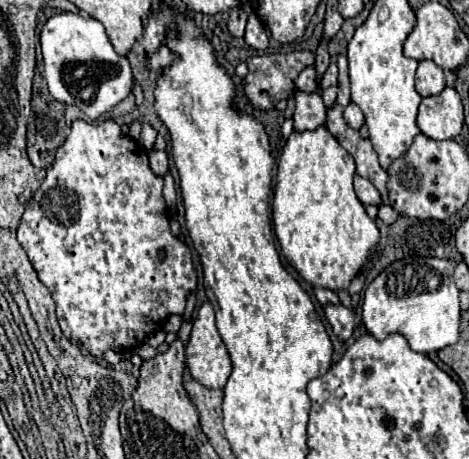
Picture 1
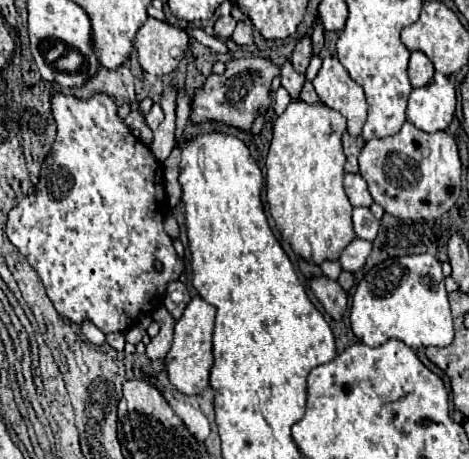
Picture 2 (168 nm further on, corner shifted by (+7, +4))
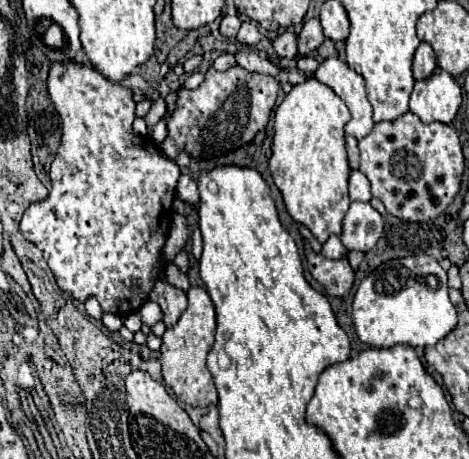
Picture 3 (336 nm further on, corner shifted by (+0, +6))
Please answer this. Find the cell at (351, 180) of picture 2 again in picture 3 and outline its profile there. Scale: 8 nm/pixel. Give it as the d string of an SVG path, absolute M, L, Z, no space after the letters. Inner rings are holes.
M360 170L350 172L350 200L360 200L360 202L370 202L370 182Z

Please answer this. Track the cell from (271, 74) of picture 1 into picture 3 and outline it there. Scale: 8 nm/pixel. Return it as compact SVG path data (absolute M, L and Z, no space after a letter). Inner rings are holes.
M238 64L226 72L210 68L196 90L180 90L176 112L168 118L168 138L160 146L164 156L174 160L180 150L186 150L194 158L206 158L248 144L258 130L266 128L278 88L280 84L276 78L248 72Z

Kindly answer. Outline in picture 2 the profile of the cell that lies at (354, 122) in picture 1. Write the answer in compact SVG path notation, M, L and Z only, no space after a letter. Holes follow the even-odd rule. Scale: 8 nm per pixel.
M291 100L287 110L275 120L273 126L273 140L269 146L269 154L265 158L265 188L267 188L267 202L273 214L273 220L283 234L283 238L291 244L293 252L305 260L321 264L323 260L335 260L341 256L345 246L355 238L349 198L343 190L343 166L345 154L341 146L341 134L345 130L345 118L325 106L325 104L307 104L303 100Z

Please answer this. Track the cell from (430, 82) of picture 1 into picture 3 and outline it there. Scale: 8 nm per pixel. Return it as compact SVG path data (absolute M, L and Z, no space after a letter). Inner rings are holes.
M420 42L416 54L414 54L414 78L420 80L420 78L428 78L434 70L436 70L438 62L436 62L436 54L432 50L430 44L426 42Z

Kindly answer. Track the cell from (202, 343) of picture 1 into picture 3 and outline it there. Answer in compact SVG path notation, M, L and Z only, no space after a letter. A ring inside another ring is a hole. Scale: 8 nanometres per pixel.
M190 288L188 290L188 308L176 322L176 326L168 328L162 336L162 348L160 348L160 362L162 362L162 374L164 382L174 390L174 394L190 406L208 406L218 404L218 392L212 382L212 376L206 368L206 356L212 348L216 332L216 310L214 304L204 288Z

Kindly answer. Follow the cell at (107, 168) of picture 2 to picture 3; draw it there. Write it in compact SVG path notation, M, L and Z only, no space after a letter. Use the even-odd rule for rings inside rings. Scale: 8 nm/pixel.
M70 62L52 64L48 92L62 118L62 142L50 166L50 194L26 208L20 220L20 234L42 250L60 290L68 292L74 300L86 302L94 296L104 312L114 316L134 314L148 300L166 264L162 248L168 236L172 220L170 208L182 172L174 160L164 158L158 144L148 136L132 132L132 122L136 118L132 90L106 80L94 68Z

